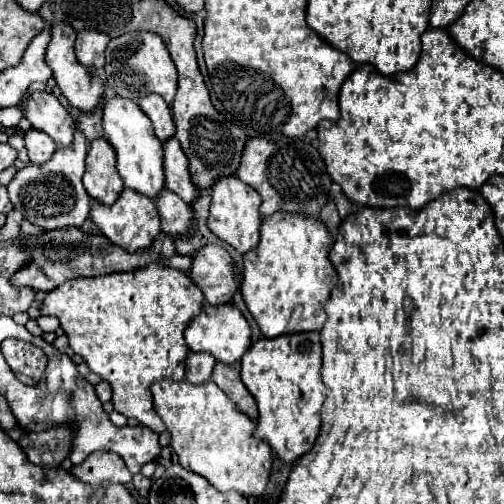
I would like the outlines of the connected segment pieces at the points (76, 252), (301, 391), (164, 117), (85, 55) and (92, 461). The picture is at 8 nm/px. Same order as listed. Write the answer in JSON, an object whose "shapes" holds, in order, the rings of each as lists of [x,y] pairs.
{"shapes":[[[[77,227],[45,231],[39,237],[31,235],[31,237],[27,237],[27,245],[29,245],[29,255],[33,257],[33,261],[15,273],[11,277],[11,283],[17,287],[33,287],[35,291],[45,291],[45,293],[49,293],[51,289],[59,287],[61,283],[65,283],[69,279],[97,277],[97,275],[109,275],[109,273],[117,273],[117,271],[137,269],[141,257],[147,259],[147,263],[151,263],[157,257],[171,257],[169,265],[173,269],[179,269],[185,273],[189,273],[189,269],[191,269],[191,259],[183,257],[183,255],[175,255],[175,247],[171,245],[171,239],[165,239],[165,233],[159,235],[149,249],[137,251],[137,253],[127,253],[123,247],[111,243],[107,237],[89,235]]],[[[303,331],[303,333],[291,333],[291,335],[281,335],[275,339],[261,337],[255,341],[249,351],[241,359],[241,379],[245,387],[251,391],[251,395],[257,401],[259,407],[259,421],[257,421],[257,431],[255,437],[265,439],[273,451],[277,453],[279,459],[291,463],[305,455],[321,427],[321,405],[325,401],[325,383],[321,377],[321,365],[323,365],[323,347],[321,347],[321,333],[319,331]]],[[[147,95],[147,97],[139,99],[139,107],[151,119],[151,123],[155,127],[155,135],[161,141],[167,141],[175,135],[175,123],[173,123],[173,117],[171,117],[171,109],[161,99],[161,95]]],[[[79,31],[77,33],[77,41],[75,41],[75,55],[79,59],[79,63],[83,63],[85,67],[99,71],[105,65],[105,57],[103,51],[109,43],[109,35],[103,35],[99,31]]],[[[95,451],[81,465],[73,465],[71,473],[83,483],[89,483],[93,489],[103,489],[111,483],[127,485],[131,481],[131,473],[123,459],[109,451]]]]}

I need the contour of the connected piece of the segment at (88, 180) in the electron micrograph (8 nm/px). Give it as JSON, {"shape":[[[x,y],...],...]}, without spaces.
{"shape":[[[95,139],[87,153],[87,171],[83,185],[87,193],[101,205],[113,205],[123,191],[123,181],[117,173],[117,157],[105,139]]]}

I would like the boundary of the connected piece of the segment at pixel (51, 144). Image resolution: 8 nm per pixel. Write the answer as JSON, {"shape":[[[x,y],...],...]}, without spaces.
{"shape":[[[29,129],[23,139],[25,139],[25,147],[29,151],[31,163],[37,163],[37,165],[47,163],[47,159],[51,159],[53,151],[57,149],[55,141],[47,133],[43,133],[43,131]]]}

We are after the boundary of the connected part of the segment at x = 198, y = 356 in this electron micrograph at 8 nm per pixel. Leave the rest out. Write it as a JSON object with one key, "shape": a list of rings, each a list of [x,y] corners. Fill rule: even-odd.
{"shape":[[[189,353],[187,361],[185,361],[185,369],[187,369],[187,381],[193,385],[201,385],[205,381],[211,379],[211,371],[215,367],[215,359],[213,355],[207,353]]]}

